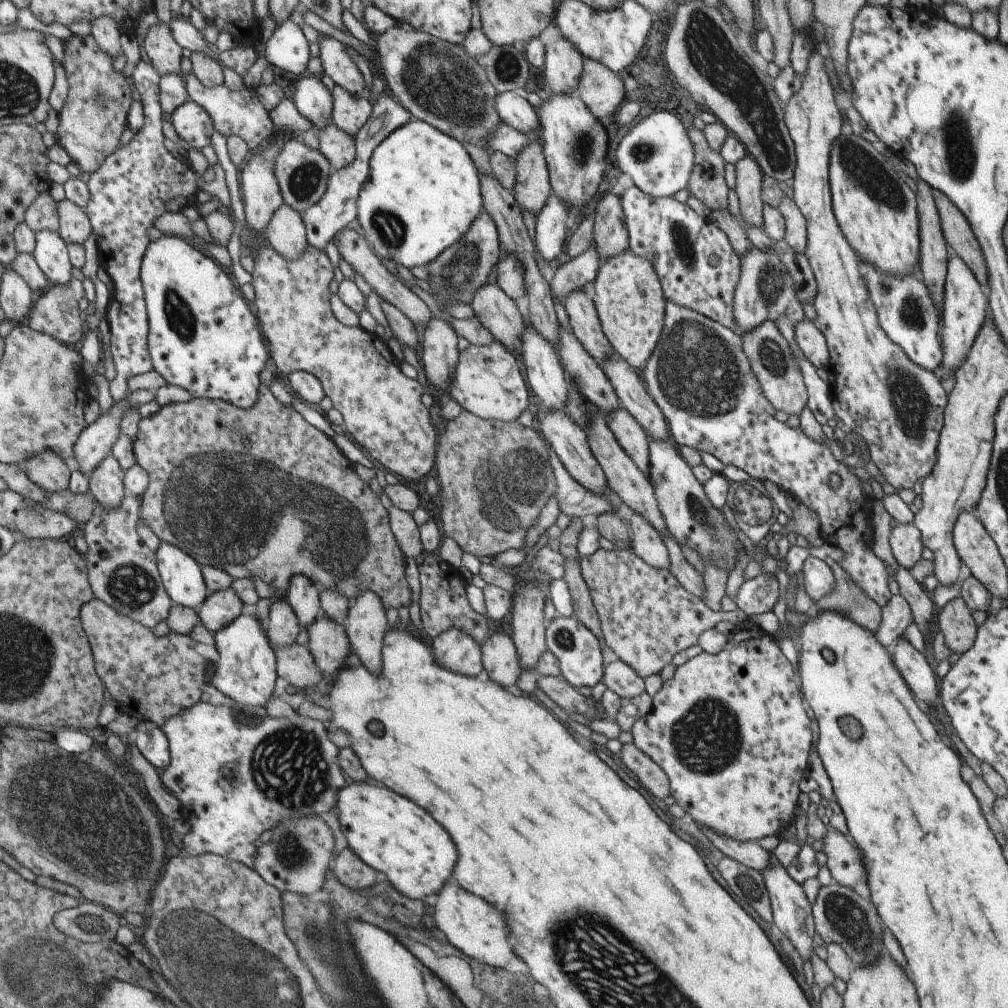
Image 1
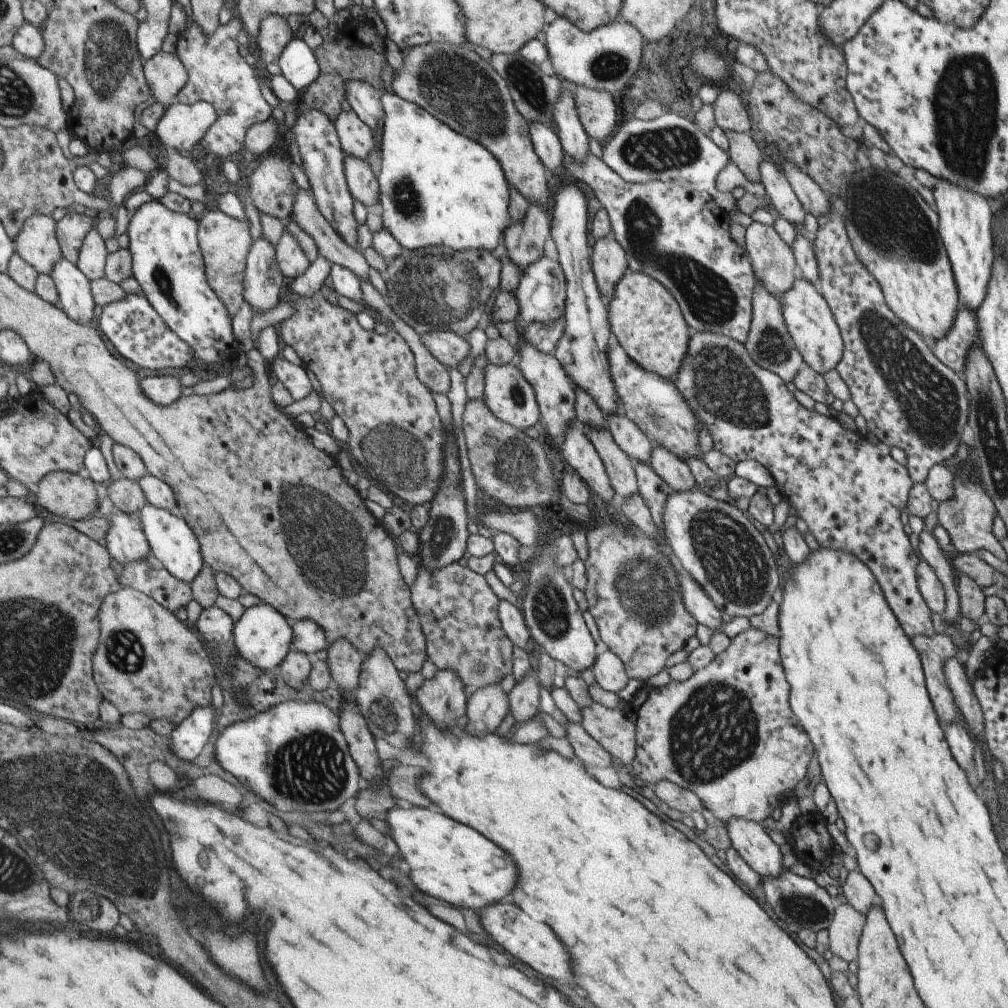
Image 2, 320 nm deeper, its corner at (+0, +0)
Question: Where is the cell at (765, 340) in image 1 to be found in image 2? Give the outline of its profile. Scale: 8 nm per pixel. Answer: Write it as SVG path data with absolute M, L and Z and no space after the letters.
M754 281L752 294L752 319L744 342L747 356L761 368L771 371L790 386L795 378L797 370L803 366L802 356L793 346L793 341L787 332L780 311L780 302L777 296L773 296L761 281Z

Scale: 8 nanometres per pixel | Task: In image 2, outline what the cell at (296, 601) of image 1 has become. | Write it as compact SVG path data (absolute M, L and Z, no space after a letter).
M303 619L290 624L292 630L291 648L313 657L315 652L327 648L323 629L309 619Z

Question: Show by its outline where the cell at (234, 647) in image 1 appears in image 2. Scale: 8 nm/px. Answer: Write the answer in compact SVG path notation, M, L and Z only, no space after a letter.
M269 603L257 604L245 608L243 614L233 625L235 652L257 668L273 668L283 660L291 649L292 630L286 618Z

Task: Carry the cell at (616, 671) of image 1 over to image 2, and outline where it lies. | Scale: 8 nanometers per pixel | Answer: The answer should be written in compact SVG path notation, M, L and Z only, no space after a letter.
M609 649L596 655L591 665L596 683L607 692L617 693L627 684L623 663Z

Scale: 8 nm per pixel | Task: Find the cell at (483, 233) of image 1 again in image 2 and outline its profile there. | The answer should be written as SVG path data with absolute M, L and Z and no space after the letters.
M423 247L401 252L381 272L386 284L386 297L391 310L412 327L417 335L446 330L466 337L475 327L481 326L484 302L489 293L498 289L500 262L489 251L454 251L447 247Z

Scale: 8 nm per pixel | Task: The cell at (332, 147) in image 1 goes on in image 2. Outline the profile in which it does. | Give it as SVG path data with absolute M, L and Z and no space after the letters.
M344 155L344 179L355 200L359 200L365 208L378 202L378 180L371 173L367 161Z

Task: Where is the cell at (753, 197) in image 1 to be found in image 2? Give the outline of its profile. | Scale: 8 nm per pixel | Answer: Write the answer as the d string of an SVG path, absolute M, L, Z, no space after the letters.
M723 130L728 140L729 160L745 175L747 180L759 182L758 166L761 160L761 152L757 143L746 132Z

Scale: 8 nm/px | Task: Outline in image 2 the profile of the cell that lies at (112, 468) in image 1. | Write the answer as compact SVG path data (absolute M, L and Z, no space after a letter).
M116 510L110 519L112 525L105 540L112 558L126 567L151 556L152 548L141 525L141 518L139 523L135 513Z

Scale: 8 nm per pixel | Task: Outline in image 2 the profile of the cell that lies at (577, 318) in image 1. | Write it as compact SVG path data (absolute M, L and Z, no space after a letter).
M619 346L607 348L606 355L616 395L623 403L623 416L634 422L653 446L664 447L683 462L686 458L701 459L701 450L697 445L699 422L674 383L643 370Z

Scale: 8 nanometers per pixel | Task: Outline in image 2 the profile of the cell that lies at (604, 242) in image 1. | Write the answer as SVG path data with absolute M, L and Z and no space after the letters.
M611 236L596 239L591 245L590 254L592 273L603 301L609 302L612 297L615 285L622 277L627 261L624 250L619 243Z

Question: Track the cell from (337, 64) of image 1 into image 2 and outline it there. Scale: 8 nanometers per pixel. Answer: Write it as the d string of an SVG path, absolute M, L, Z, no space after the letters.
M347 81L344 89L351 111L377 134L383 116L380 92L369 83L361 81Z

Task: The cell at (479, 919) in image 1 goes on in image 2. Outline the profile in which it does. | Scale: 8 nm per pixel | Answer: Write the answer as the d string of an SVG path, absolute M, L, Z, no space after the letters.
M500 902L493 904L485 910L481 916L481 926L485 932L499 944L503 946L511 956L519 958L523 964L531 966L537 974L549 976L555 980L567 980L567 984L573 984L571 976L571 958L569 952L561 946L561 941L549 930L549 926L543 926L539 922L533 922L523 910L519 910L512 902Z

